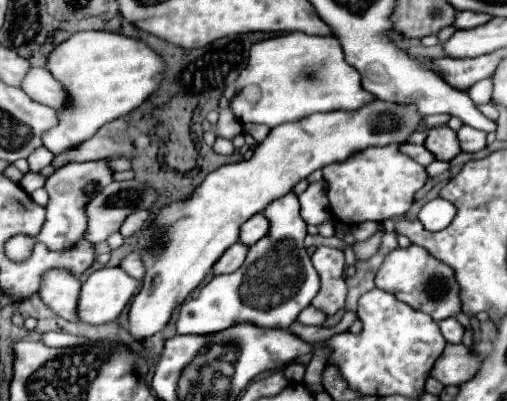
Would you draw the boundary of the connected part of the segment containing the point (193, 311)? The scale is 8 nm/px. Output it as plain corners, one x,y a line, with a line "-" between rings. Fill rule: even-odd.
288,192
268,204
264,216
270,220
270,232
250,246
244,266
232,274
212,276
212,280
200,288
198,298
190,298
182,304
176,322
178,334
214,334
236,324
288,328
298,314
310,306
320,290
320,278
308,252
304,252
304,238
308,232
300,216
298,198

